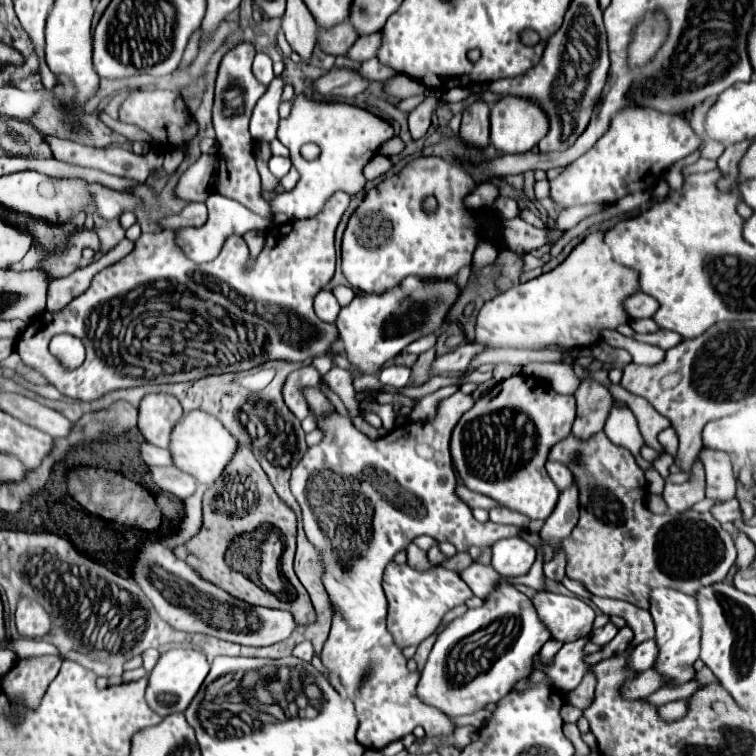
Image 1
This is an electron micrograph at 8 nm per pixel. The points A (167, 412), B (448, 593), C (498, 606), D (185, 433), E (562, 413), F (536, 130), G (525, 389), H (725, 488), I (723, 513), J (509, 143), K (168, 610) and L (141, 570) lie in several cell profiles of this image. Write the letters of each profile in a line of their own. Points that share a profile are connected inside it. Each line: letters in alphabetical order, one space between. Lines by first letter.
A
B
C
D
E G
F J
H
I
K L

